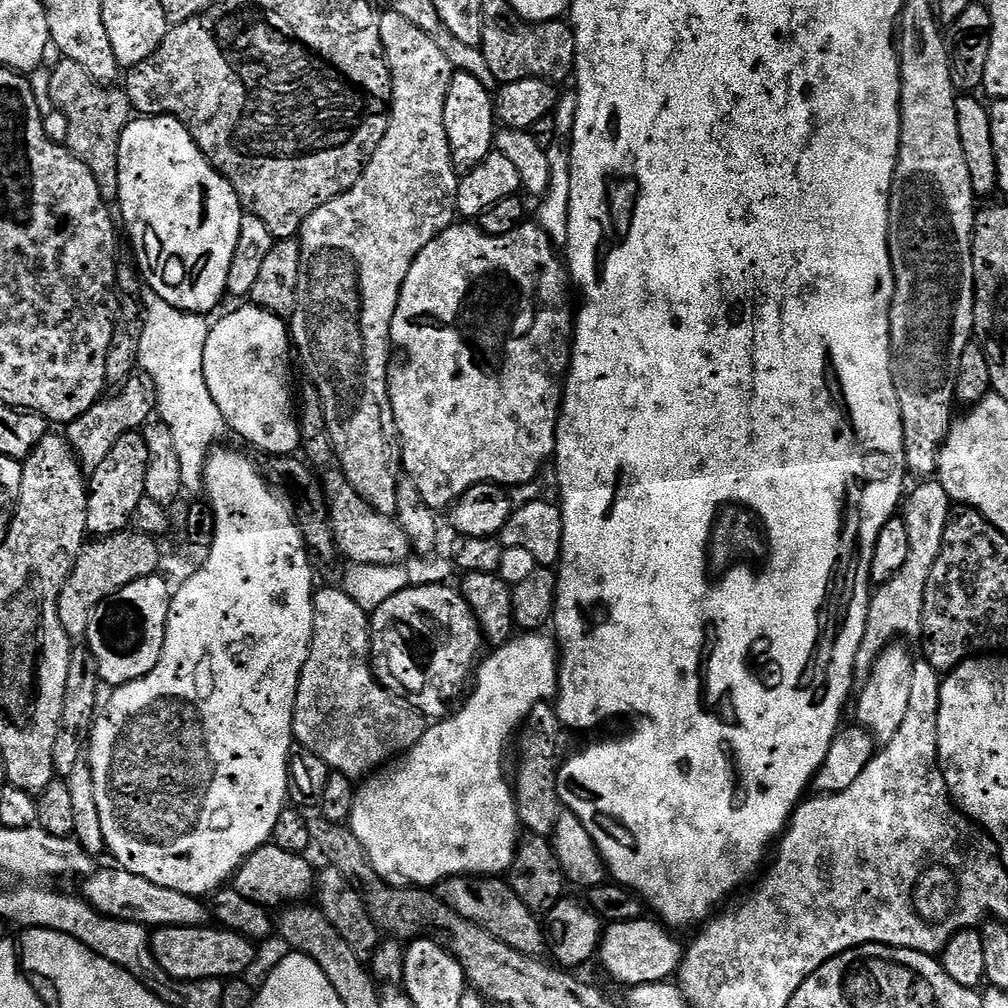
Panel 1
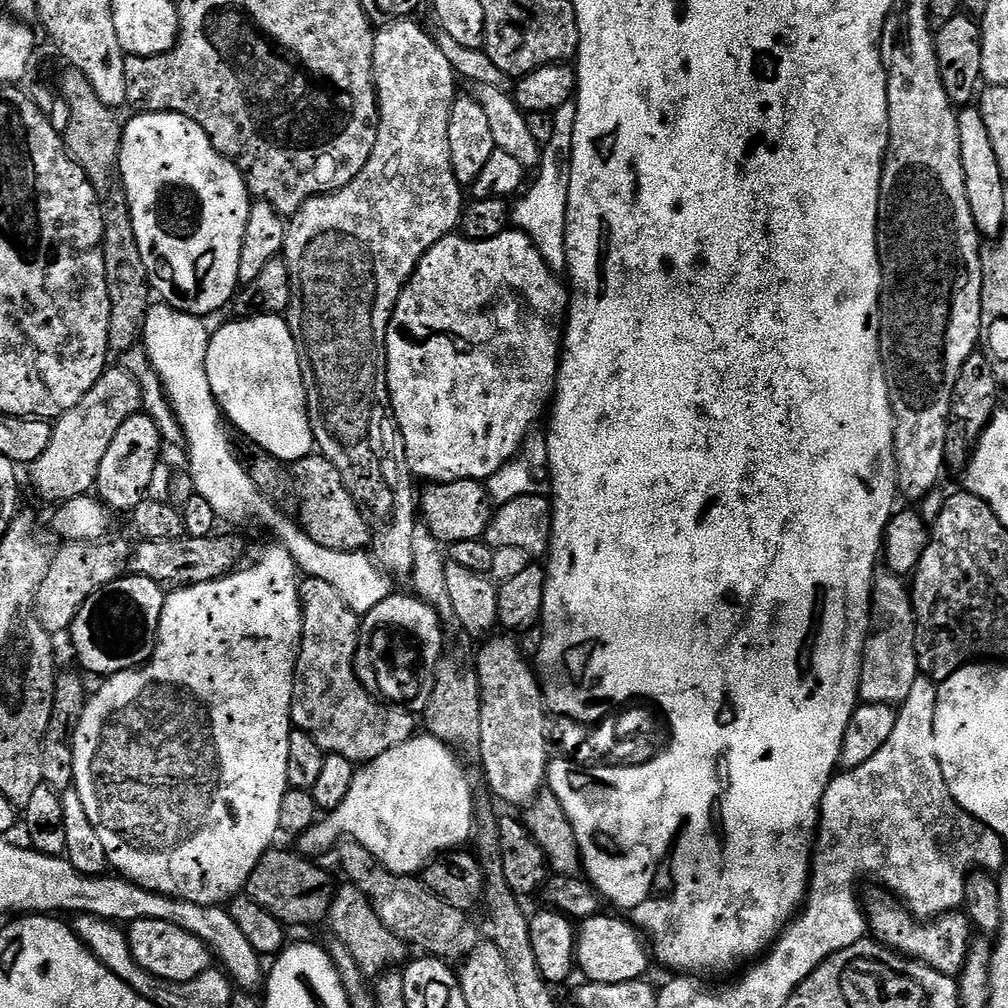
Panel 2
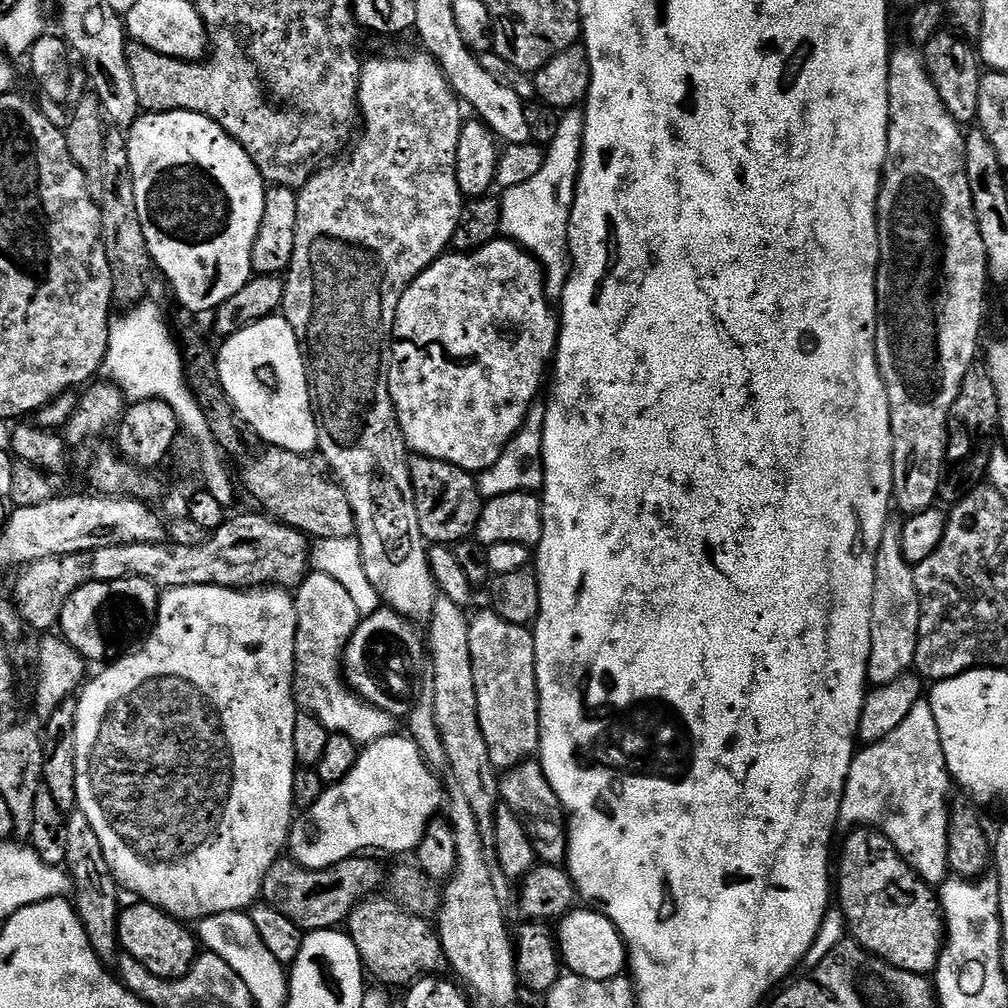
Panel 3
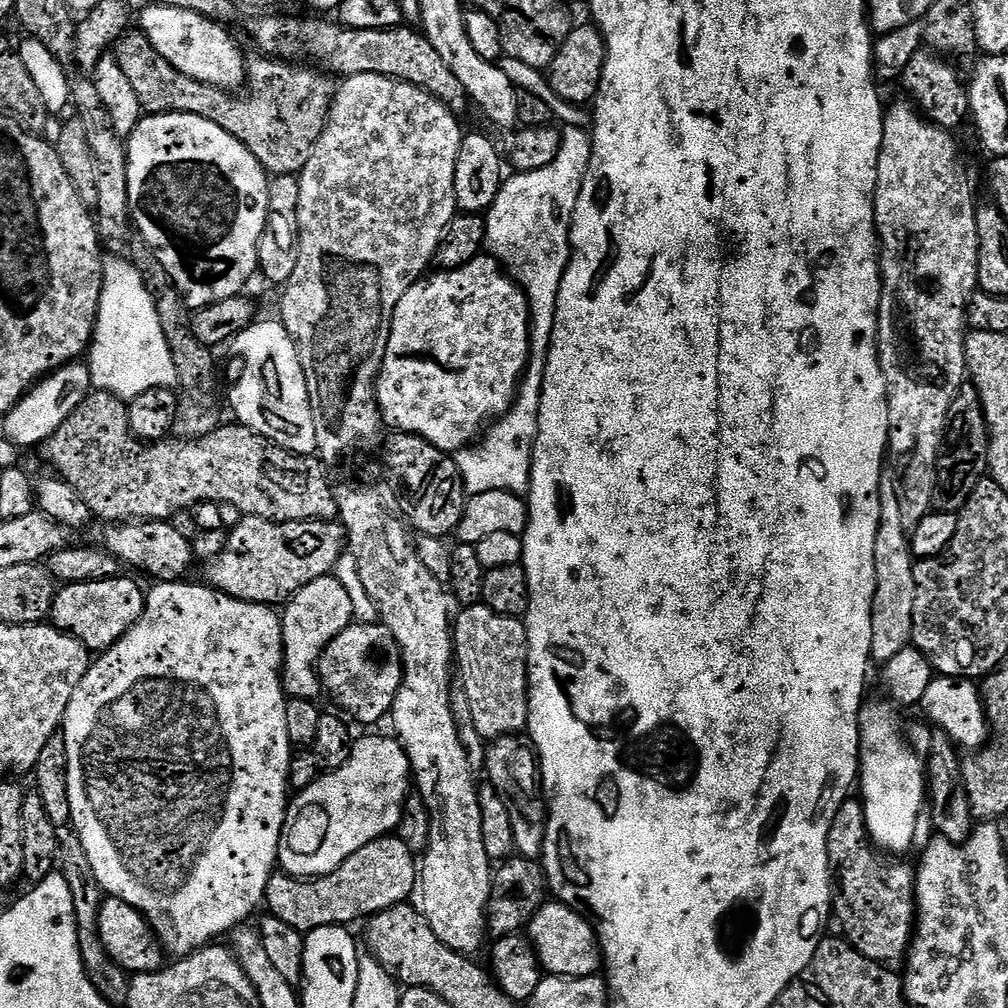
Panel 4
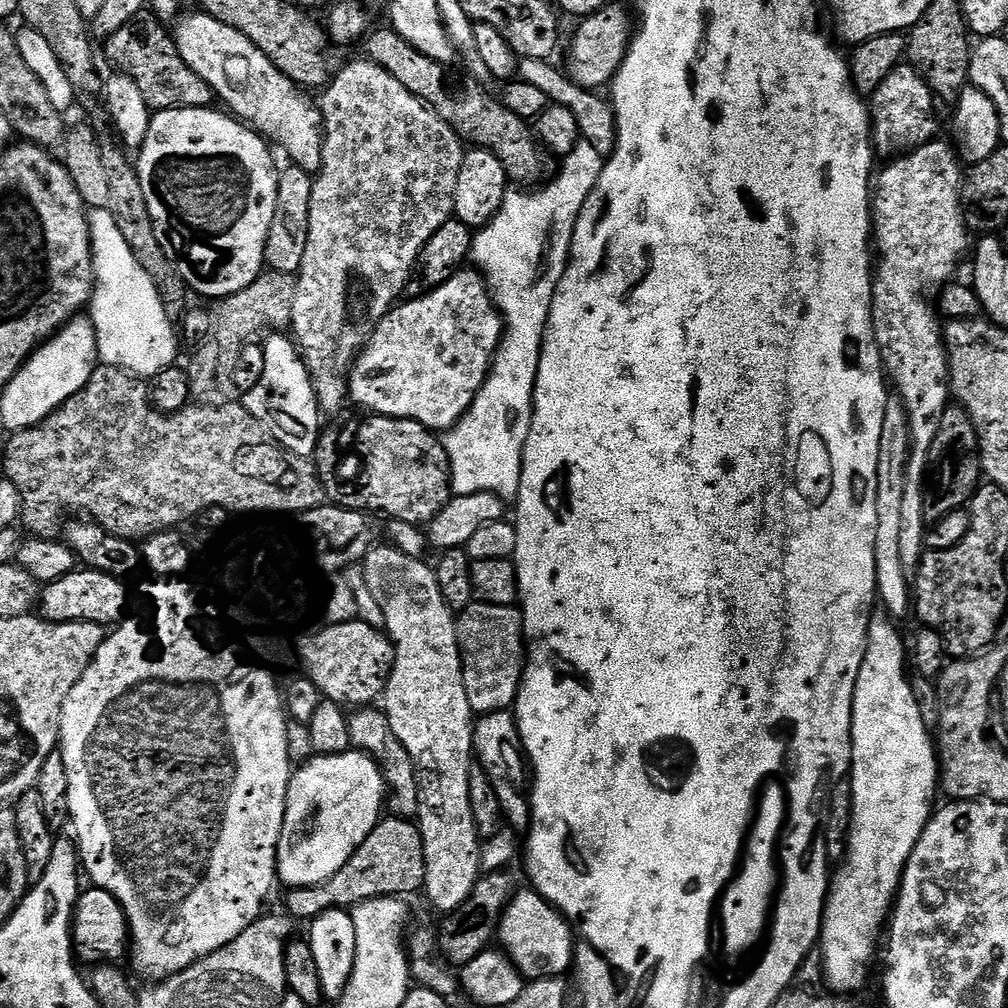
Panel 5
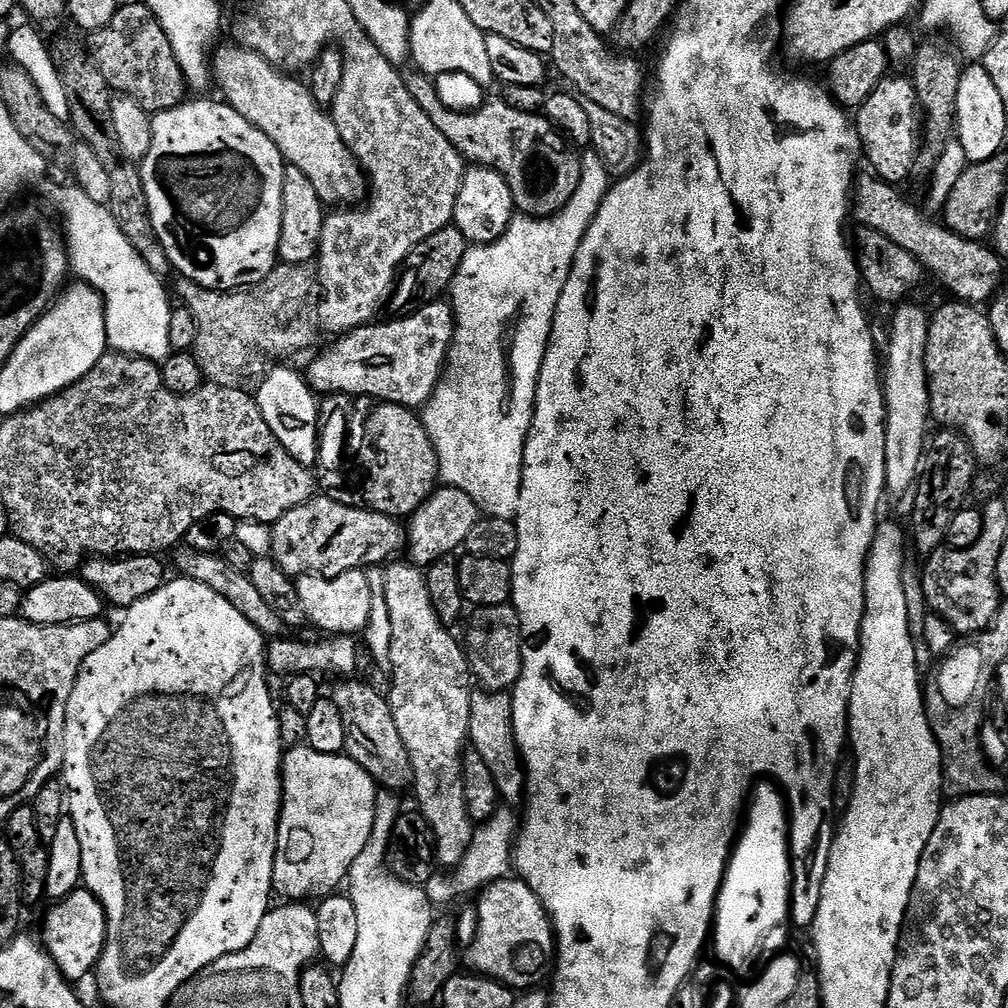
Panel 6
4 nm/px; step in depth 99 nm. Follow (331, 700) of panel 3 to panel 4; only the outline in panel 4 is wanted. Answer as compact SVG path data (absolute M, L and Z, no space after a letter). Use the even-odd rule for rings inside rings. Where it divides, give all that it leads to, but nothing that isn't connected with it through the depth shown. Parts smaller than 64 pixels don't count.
M335 575L314 578L302 590L298 590L292 599L282 608L282 642L284 643L284 667L282 679L285 693L293 700L316 700L322 692L318 665L320 656L353 623L350 594L346 594L346 586L338 582Z

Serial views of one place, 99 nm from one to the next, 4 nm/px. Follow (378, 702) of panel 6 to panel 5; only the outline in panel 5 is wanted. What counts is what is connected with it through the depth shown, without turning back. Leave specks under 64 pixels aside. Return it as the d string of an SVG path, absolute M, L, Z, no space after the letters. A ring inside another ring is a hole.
M365 706L349 715L348 725L352 748L367 754L380 768L386 789L387 811L399 820L415 821L420 814L420 791L416 767L410 754L406 754L406 746L402 746L402 742L396 740L394 730L390 730L388 717L379 707Z

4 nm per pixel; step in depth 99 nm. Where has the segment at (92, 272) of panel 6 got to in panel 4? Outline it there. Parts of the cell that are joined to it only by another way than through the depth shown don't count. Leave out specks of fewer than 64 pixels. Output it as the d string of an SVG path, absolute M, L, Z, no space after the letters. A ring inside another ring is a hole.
M106 258L103 262L103 292L86 363L97 391L114 393L126 402L146 390L172 388L179 383L177 366L158 317L156 299L131 259Z

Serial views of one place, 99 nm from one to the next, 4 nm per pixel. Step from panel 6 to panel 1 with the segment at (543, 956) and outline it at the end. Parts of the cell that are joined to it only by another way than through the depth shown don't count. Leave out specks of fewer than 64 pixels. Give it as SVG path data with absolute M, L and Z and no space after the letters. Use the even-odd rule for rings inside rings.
M641 918L634 922L608 924L607 927L605 927L604 935L600 942L598 960L604 963L605 970L608 971L618 983L624 984L623 986L658 984L677 975L682 955L682 944L680 948L679 942L672 937L675 935L673 935L671 931L666 930L663 923L657 922L655 919L652 920Z

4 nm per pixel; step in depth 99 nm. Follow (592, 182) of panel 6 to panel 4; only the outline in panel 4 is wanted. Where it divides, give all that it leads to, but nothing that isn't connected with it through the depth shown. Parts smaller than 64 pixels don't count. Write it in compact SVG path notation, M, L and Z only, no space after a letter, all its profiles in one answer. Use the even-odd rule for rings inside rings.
M565 127L560 138L558 158L554 158L550 166L542 166L542 170L509 175L509 180L507 177L501 183L498 198L494 198L492 207L486 213L484 239L487 251L501 265L509 269L516 268L514 279L528 299L530 355L516 399L512 401L512 409L495 421L479 442L455 453L460 481L464 483L468 496L486 494L486 490L508 490L517 494L528 491L532 473L532 448L536 445L540 417L544 363L554 330L558 290L562 286L564 271L568 268L572 215L591 157L591 135L582 128Z

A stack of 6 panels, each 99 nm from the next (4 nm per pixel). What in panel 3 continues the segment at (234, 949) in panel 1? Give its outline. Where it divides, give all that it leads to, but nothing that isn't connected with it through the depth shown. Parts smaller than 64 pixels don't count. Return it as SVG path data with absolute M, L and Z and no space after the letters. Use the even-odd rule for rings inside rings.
M132 902L116 917L116 938L123 955L134 958L147 972L161 978L181 980L198 955L198 940L191 927L185 926L175 917L167 916L153 904Z

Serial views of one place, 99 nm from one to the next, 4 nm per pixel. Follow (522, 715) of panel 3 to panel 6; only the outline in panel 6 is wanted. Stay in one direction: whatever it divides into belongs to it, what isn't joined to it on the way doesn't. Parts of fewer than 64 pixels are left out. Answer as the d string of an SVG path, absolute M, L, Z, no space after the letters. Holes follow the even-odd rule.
M509 603L502 606L476 608L468 624L464 649L471 677L480 682L485 691L500 692L511 689L521 674L521 646L519 620Z

